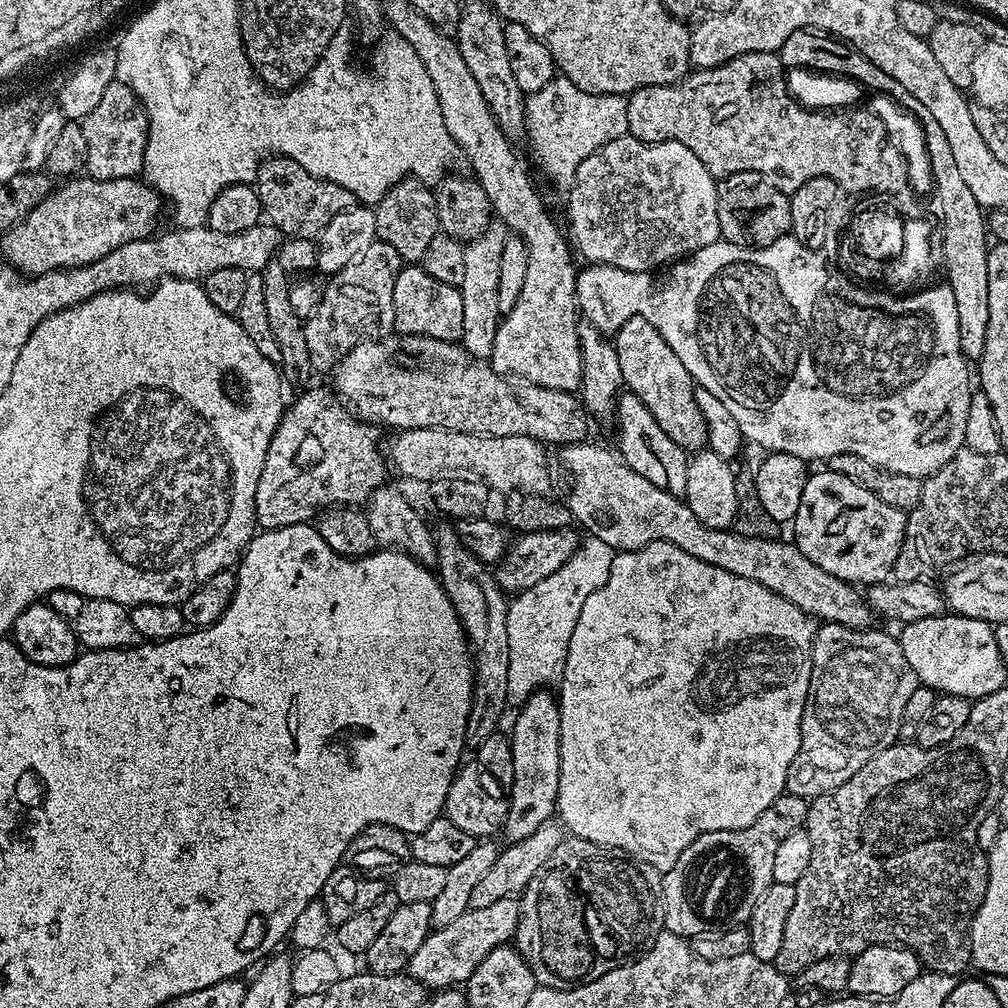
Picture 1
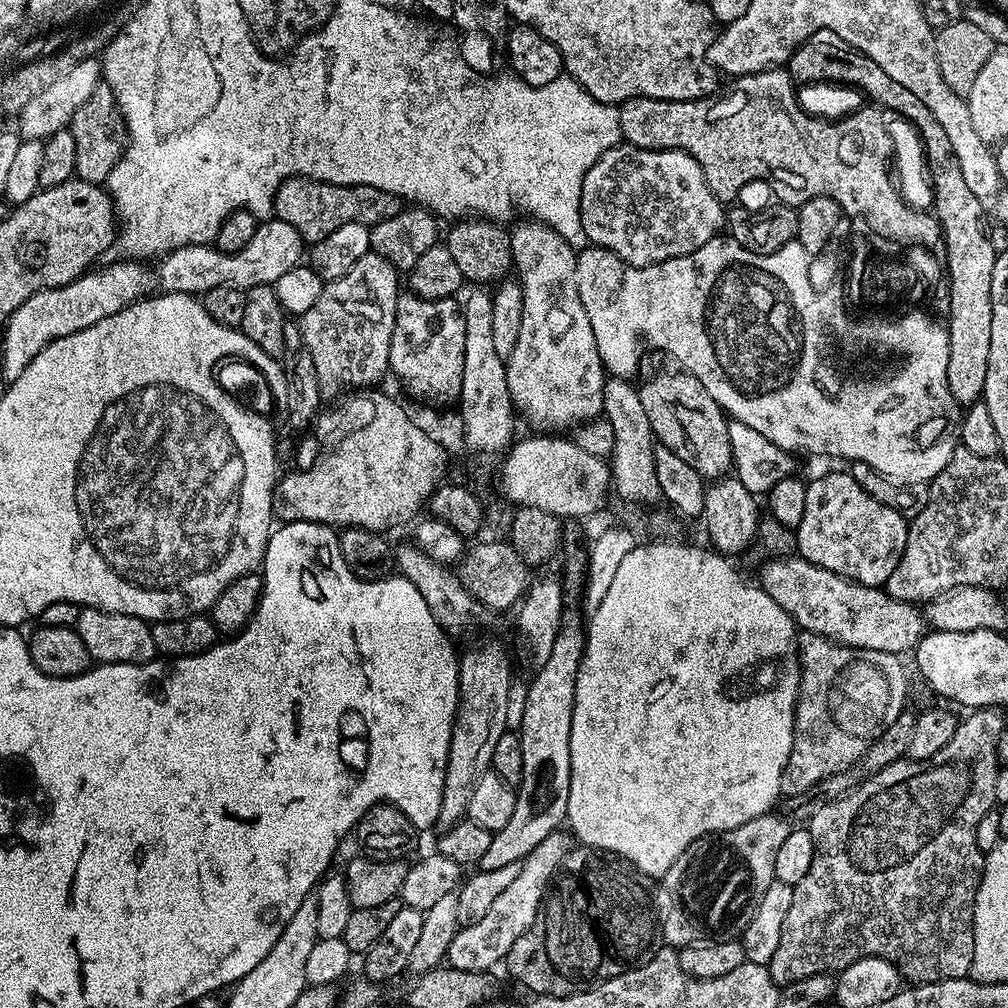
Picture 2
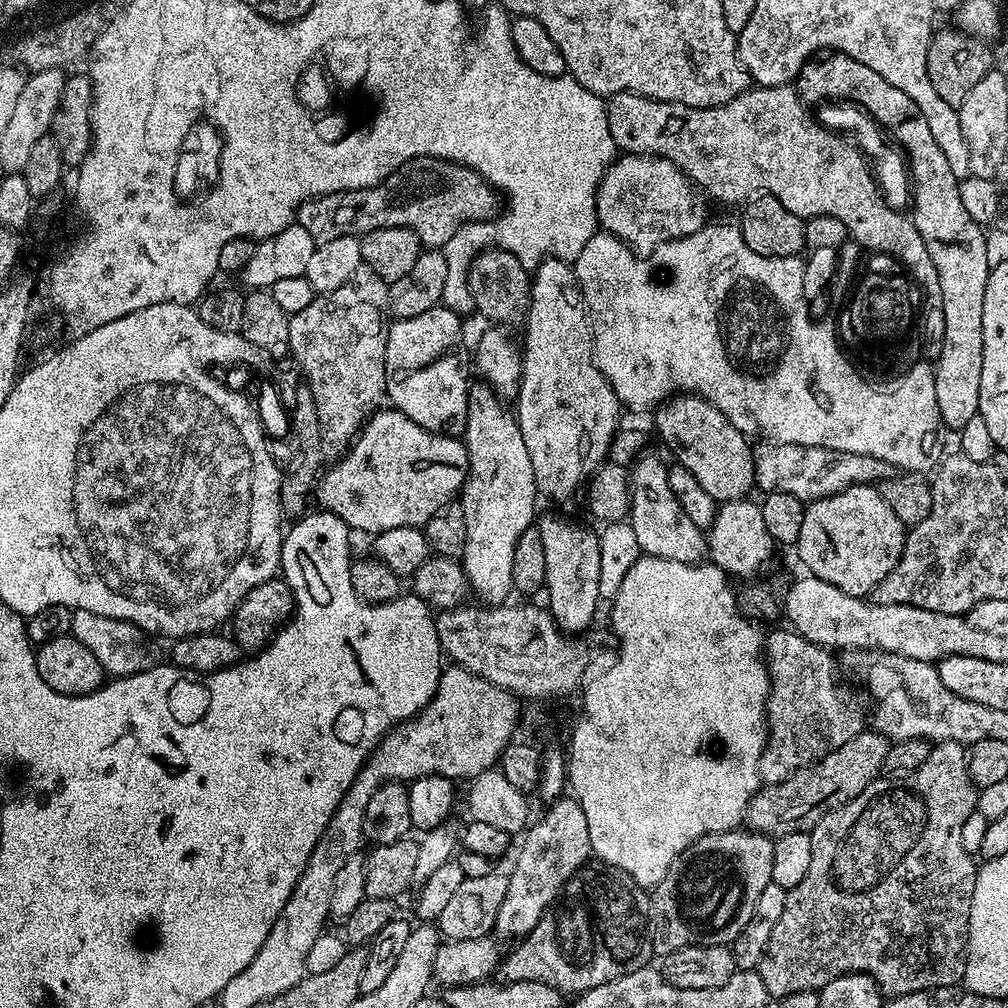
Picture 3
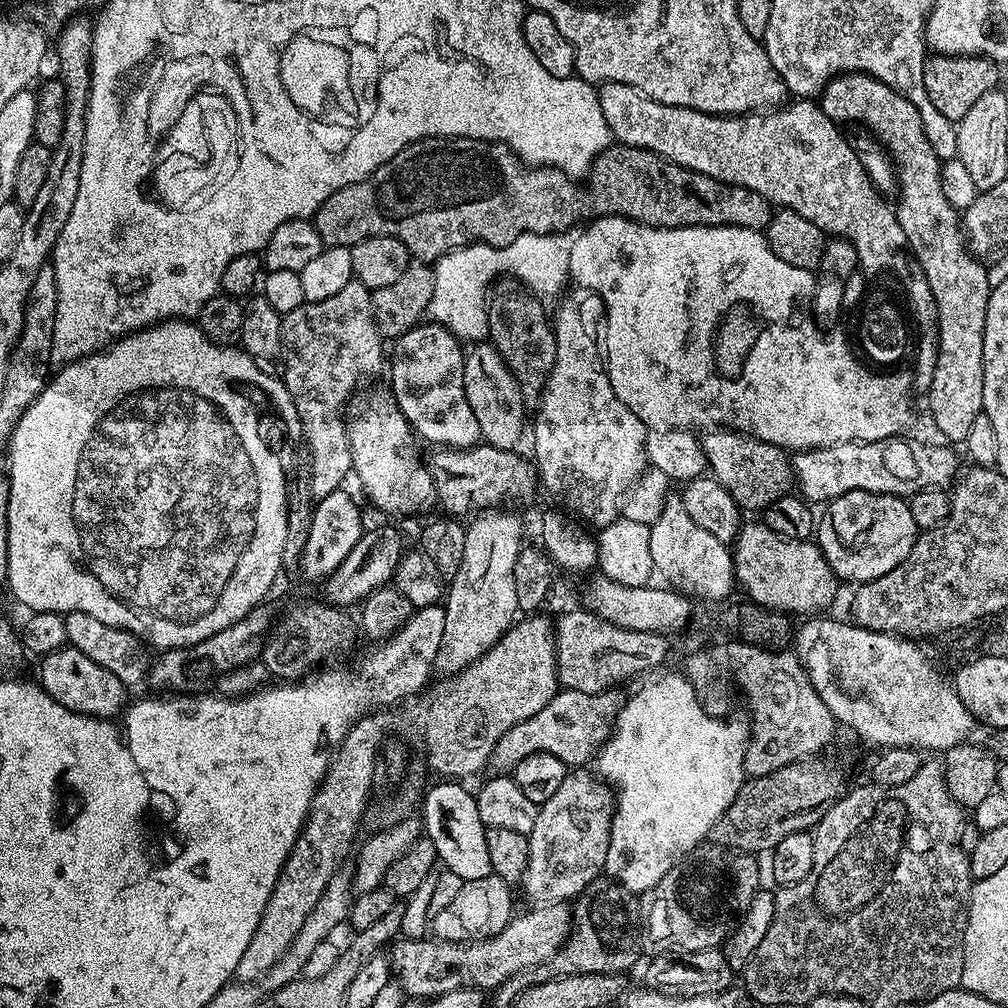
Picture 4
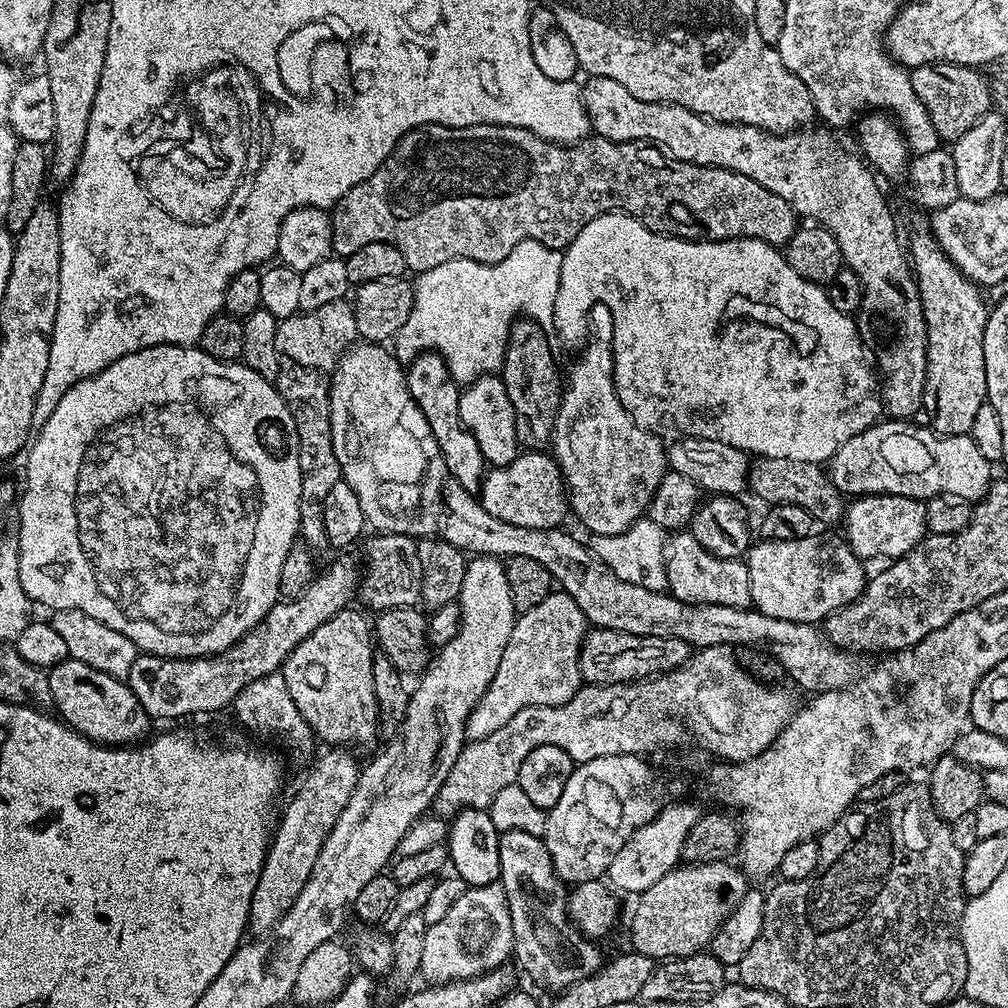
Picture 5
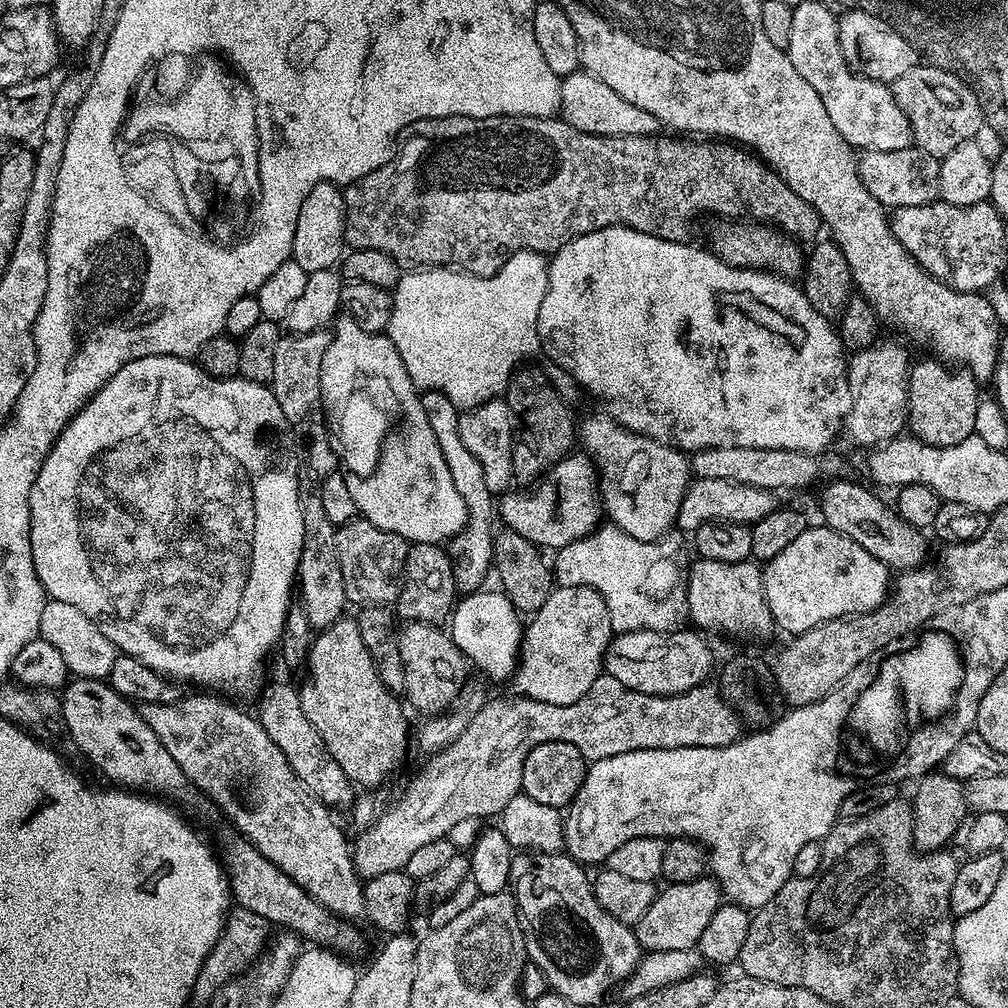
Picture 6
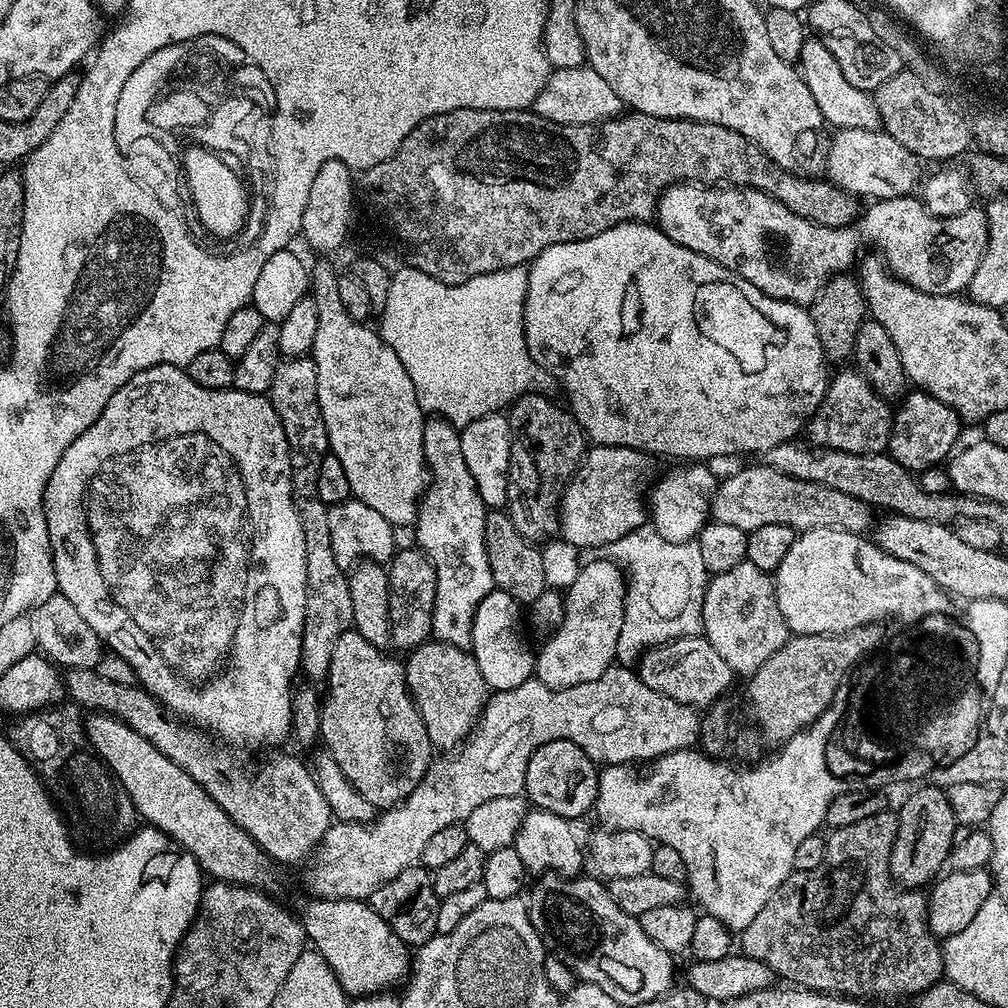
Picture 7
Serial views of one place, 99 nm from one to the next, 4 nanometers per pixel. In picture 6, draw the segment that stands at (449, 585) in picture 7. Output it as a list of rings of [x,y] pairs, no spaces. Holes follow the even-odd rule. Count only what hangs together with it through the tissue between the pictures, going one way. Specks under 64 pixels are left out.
[[[425,391],[421,395],[422,410],[426,410],[426,422],[430,422],[430,430],[434,430],[434,438],[438,438],[438,450],[442,450],[442,458],[446,458],[446,466],[450,466],[450,478],[454,478],[454,486],[458,486],[458,494],[468,507],[468,523],[461,532],[447,541],[446,551],[452,559],[452,577],[456,583],[456,591],[460,594],[475,592],[481,587],[484,575],[489,575],[493,567],[492,542],[494,528],[491,528],[491,516],[494,516],[494,494],[486,486],[482,478],[482,466],[478,458],[466,450],[466,442],[462,442],[462,434],[458,434],[458,422],[461,413],[441,392]]]

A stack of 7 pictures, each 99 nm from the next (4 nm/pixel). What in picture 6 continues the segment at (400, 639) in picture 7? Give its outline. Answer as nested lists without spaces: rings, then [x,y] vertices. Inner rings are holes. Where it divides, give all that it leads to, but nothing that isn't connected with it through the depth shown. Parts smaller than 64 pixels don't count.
[[[412,544],[404,563],[400,593],[394,605],[395,615],[404,622],[443,625],[451,617],[458,599],[455,587],[452,559],[447,551],[440,544]]]

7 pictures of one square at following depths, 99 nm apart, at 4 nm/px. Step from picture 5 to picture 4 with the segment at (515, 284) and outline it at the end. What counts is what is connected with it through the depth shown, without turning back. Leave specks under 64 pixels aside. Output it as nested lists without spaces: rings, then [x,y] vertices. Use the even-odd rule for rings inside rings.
[[[523,232],[518,238],[514,238],[514,242],[510,242],[507,248],[495,249],[490,244],[477,243],[471,251],[464,250],[453,255],[452,264],[437,263],[432,268],[434,298],[430,298],[427,319],[431,323],[449,328],[453,336],[461,342],[483,341],[488,334],[490,281],[501,274],[513,280],[519,280],[542,301],[551,302],[556,299],[559,301],[564,283],[569,283],[570,280],[568,267],[572,241],[571,235],[561,232],[547,232],[541,236],[536,232]],[[475,259],[480,263],[480,268],[472,268],[476,264]]]

